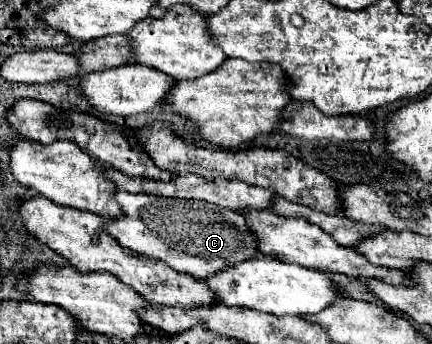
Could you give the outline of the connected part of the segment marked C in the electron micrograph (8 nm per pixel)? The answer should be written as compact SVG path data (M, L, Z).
M117 190L113 196L117 198L123 216L109 220L105 224L105 232L117 238L121 246L137 254L159 258L177 272L203 278L227 264L247 260L257 252L255 238L247 232L243 216L235 210L213 206L209 202L131 194L123 190Z

